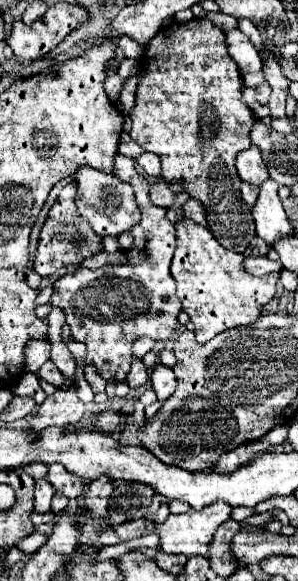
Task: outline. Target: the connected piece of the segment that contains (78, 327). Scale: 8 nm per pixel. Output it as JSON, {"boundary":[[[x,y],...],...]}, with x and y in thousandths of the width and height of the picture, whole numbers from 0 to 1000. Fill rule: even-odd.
{"boundary":[[[406,263],[386,267],[379,298],[406,312],[419,312],[446,322],[453,339],[460,339],[460,353],[473,360],[473,380],[453,391],[440,391],[446,422],[440,422],[440,429],[413,432],[426,442],[426,453],[366,453],[332,463],[272,463],[265,460],[252,470],[211,473],[205,480],[185,484],[185,504],[171,511],[171,522],[218,535],[225,559],[238,563],[238,577],[252,580],[252,587],[292,590],[292,618],[285,621],[319,628],[332,645],[352,656],[419,656],[426,639],[436,639],[446,587],[466,580],[560,587],[574,580],[574,573],[601,563],[594,542],[607,535],[607,522],[601,522],[601,511],[587,508],[587,480],[574,480],[574,470],[567,470],[587,418],[594,418],[587,387],[560,377],[554,360],[507,353],[507,346],[493,343],[500,312],[453,294],[453,277],[440,270],[419,270]]]}

